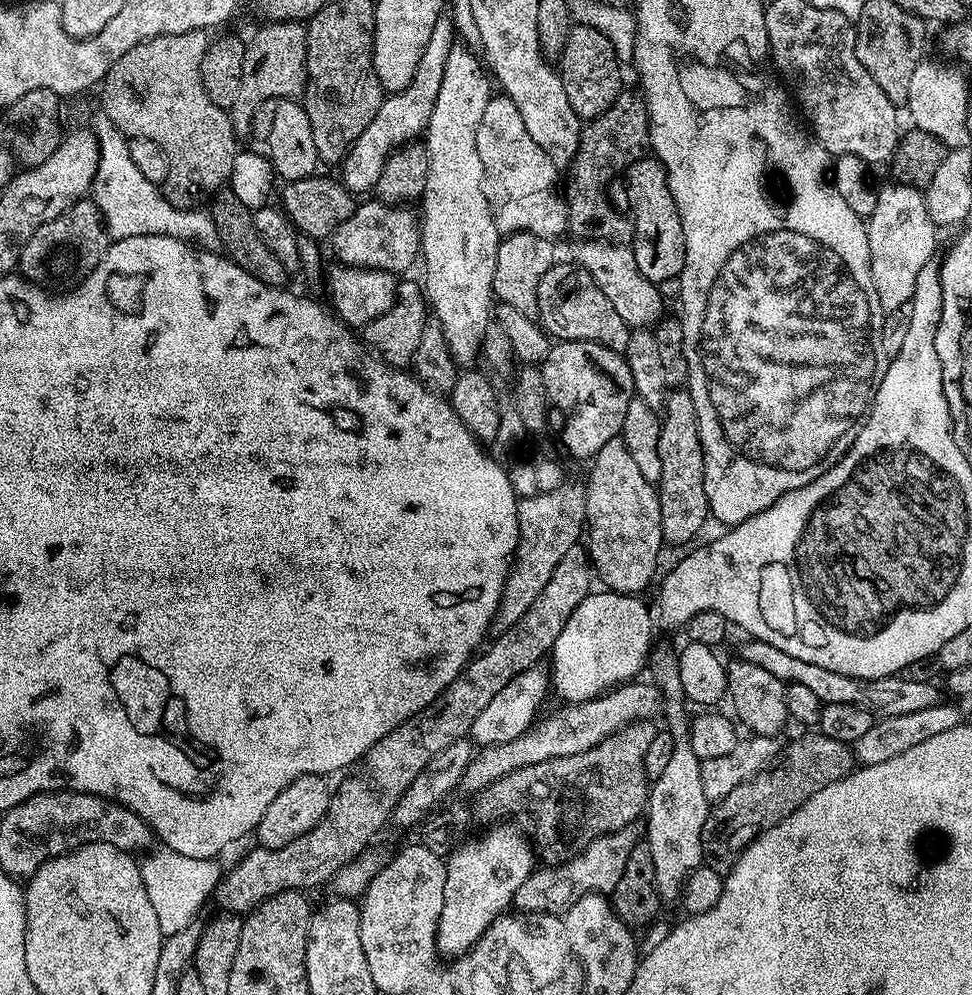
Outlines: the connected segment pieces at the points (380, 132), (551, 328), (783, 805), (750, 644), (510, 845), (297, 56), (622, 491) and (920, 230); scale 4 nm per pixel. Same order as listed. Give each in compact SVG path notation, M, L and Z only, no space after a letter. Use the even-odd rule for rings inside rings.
M442 18L438 22L434 22L434 30L430 30L430 42L426 42L426 50L422 54L422 58L418 58L414 78L410 78L410 82L401 92L385 95L384 101L378 106L378 114L374 114L374 118L370 118L370 126L366 126L366 130L362 130L362 134L358 134L358 138L352 143L348 153L344 155L343 161L338 168L338 171L340 171L338 176L345 188L351 193L371 193L378 182L378 174L382 174L382 166L386 162L388 155L395 148L399 148L400 145L415 141L425 135L430 122L430 114L438 96L438 89L442 86L442 70L446 70L446 58L450 58L450 50L454 46L452 36L454 37L454 24L451 19Z
M557 262L550 270L546 270L546 274L542 274L536 290L535 315L540 327L557 341L598 342L619 353L627 349L630 335L628 324L622 322L618 310L614 310L610 298L606 298L606 294L598 290L590 274L571 262Z
M812 730L809 736L800 736L797 740L792 740L788 745L783 745L782 755L771 766L758 773L757 776L751 776L746 780L734 786L726 798L715 801L709 807L708 817L702 826L702 846L704 847L704 860L710 870L727 874L738 862L738 858L743 854L745 848L751 840L756 839L760 833L764 832L770 826L782 822L810 794L818 794L822 786L830 786L832 780L841 780L843 776L848 775L854 768L854 752L849 745L838 742L834 738L826 738L819 730Z
M745 639L745 644L738 652L739 659L754 662L754 666L762 666L762 670L774 674L774 678L783 680L785 685L797 684L806 686L814 694L818 694L821 704L830 702L850 702L854 706L862 706L877 717L894 714L914 714L914 710L926 710L938 702L936 684L932 682L910 682L898 674L867 680L866 678L850 678L850 674L834 674L834 670L826 670L823 666L814 666L814 662L802 662L802 658L794 658L786 654L778 646L770 646L770 642Z
M496 822L477 840L453 847L444 865L442 910L436 920L436 950L448 958L459 958L474 947L478 938L497 916L505 915L513 907L512 899L518 886L530 878L534 870L534 848L512 822Z
M299 20L268 22L247 41L242 62L240 93L230 110L232 126L237 133L249 131L251 118L260 100L267 100L273 94L300 94L308 82L306 74L307 27Z
M620 438L606 442L606 446L592 457L590 467L586 479L586 551L591 567L599 579L600 576L604 579L605 589L625 594L643 593L643 588L656 572L660 548L665 547L657 489L653 481L642 478L642 470L638 470L634 458L630 458L630 450L626 450Z
M907 182L895 183L877 191L876 205L866 220L870 242L870 274L885 314L911 304L914 286L922 282L923 276L920 275L936 252L938 235L938 229L926 210L923 191Z

